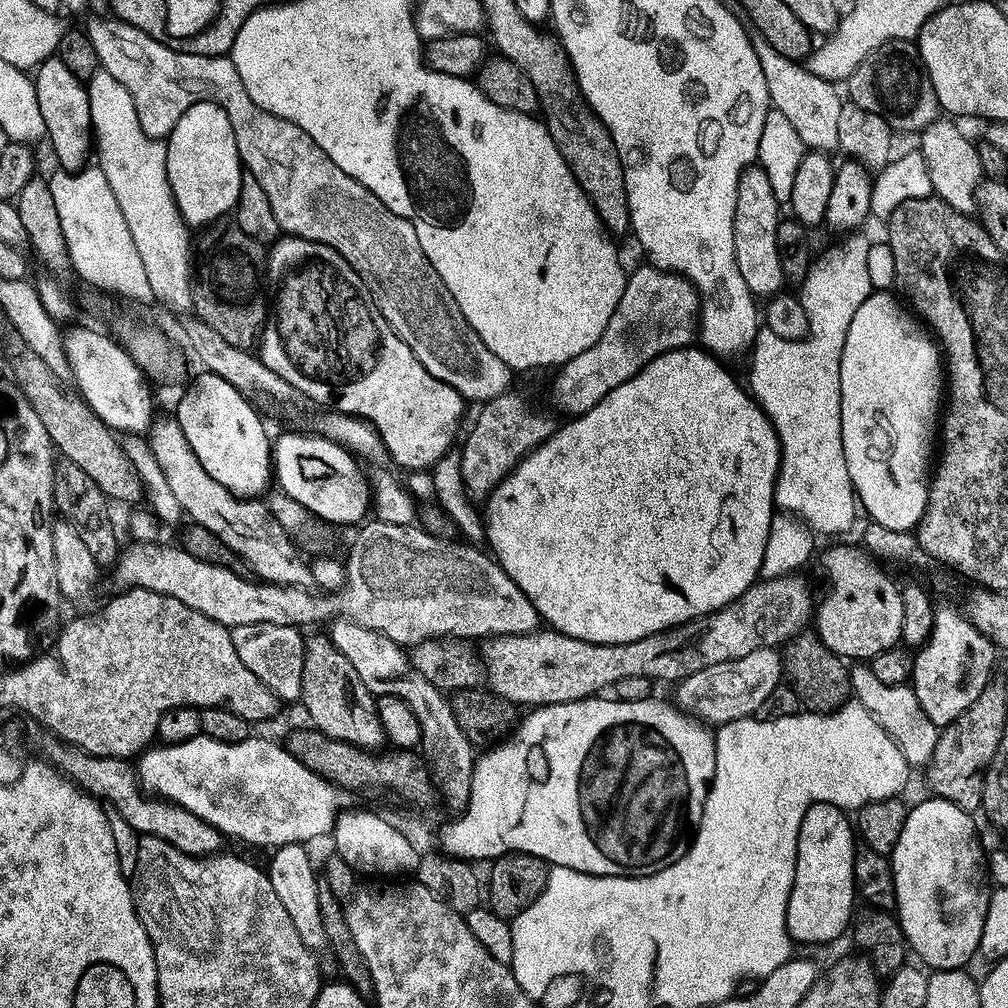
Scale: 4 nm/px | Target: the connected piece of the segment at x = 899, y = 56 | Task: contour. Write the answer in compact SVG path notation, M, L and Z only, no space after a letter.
M893 42L891 44L883 44L872 55L858 66L858 70L854 70L854 74L848 77L846 81L848 87L847 94L850 100L868 112L874 112L886 120L892 130L897 133L913 132L919 134L924 128L935 121L942 112L939 102L936 100L934 86L923 67L918 66L917 45L912 42Z

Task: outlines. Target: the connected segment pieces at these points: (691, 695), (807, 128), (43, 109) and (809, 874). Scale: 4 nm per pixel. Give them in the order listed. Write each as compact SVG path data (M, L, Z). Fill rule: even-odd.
M763 648L754 650L754 654L746 654L746 658L718 662L718 666L706 666L706 670L690 674L675 685L674 700L683 711L709 726L728 724L732 720L747 720L759 713L762 702L766 702L770 690L781 684L783 676L781 653L776 648Z
M753 35L751 37L753 48L761 60L762 71L766 76L766 86L769 88L771 107L777 112L786 114L790 126L798 130L804 141L812 141L814 135L824 128L824 114L835 115L838 109L838 99L834 92L833 81L818 78L818 74L810 74L810 70L803 63L787 60L766 38Z
M48 57L34 74L40 114L52 146L57 167L63 172L80 172L87 167L92 152L89 94L85 83L66 67L60 57Z
M812 804L802 818L796 843L796 869L786 906L788 933L793 941L828 944L849 931L854 920L852 903L858 893L854 878L854 858L858 847L849 813L833 804Z

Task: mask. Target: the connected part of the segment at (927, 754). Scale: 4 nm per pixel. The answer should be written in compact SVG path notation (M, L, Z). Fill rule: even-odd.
M862 662L855 663L849 669L849 676L855 699L870 710L888 736L899 745L909 765L926 765L934 752L940 730L927 717L912 688L905 684L885 684L869 665Z

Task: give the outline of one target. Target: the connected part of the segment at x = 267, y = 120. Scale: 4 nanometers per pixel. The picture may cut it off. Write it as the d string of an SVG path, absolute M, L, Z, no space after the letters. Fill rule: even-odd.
M106 16L104 20L92 20L86 25L86 33L96 50L98 56L99 65L103 68L103 71L110 73L114 78L118 78L118 82L122 82L122 86L126 86L128 93L132 95L132 100L136 106L136 112L138 114L138 122L142 126L142 130L149 134L159 133L158 130L168 132L172 129L175 122L178 120L181 114L188 109L189 104L192 103L194 98L208 97L221 104L222 107L228 111L228 117L230 122L234 126L234 134L236 135L236 145L240 151L240 158L245 169L248 168L251 175L261 186L266 190L269 200L272 202L272 209L276 211L276 220L279 222L281 229L285 233L295 234L300 238L307 238L312 242L319 242L328 245L330 248L336 249L349 264L352 265L352 269L360 275L360 279L364 281L365 285L370 289L372 293L372 303L380 309L380 312L384 317L387 318L388 324L396 332L396 335L401 340L406 342L406 346L410 346L410 350L416 355L416 357L423 362L425 370L434 377L435 380L441 380L444 384L449 384L455 392L459 392L461 397L465 401L468 400L480 400L479 402L487 402L494 396L503 396L509 391L508 388L508 375L510 375L510 369L503 360L500 359L499 355L492 348L485 346L471 331L459 332L456 329L456 320L458 316L451 307L450 309L444 305L444 296L446 300L446 289L444 287L444 281L441 280L439 273L434 270L434 266L429 262L427 256L424 255L423 250L420 248L418 242L418 234L414 230L414 226L404 216L400 216L391 207L387 208L382 201L379 200L381 197L377 195L375 191L371 192L368 188L363 188L363 183L360 180L350 178L344 173L343 168L340 167L337 161L333 160L332 157L327 156L324 151L314 142L314 138L310 138L310 134L306 134L300 129L297 124L290 122L289 120L283 120L278 118L274 113L267 112L260 108L259 103L250 94L246 94L246 90L242 86L242 82L238 78L238 64L237 61L229 58L227 55L223 56L190 56L186 52L179 51L175 48L168 48L165 44L161 44L159 40L153 39L152 36L146 35L142 30L138 30L136 26L130 26L129 23L124 23L121 20L117 20L113 17Z

